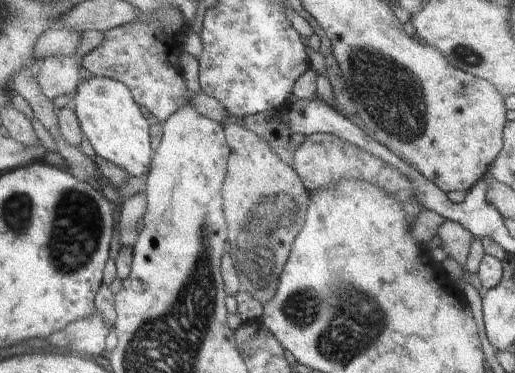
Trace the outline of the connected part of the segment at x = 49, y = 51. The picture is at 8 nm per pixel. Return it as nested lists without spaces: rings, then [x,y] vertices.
[[[49,29],[45,31],[36,44],[37,60],[45,60],[56,56],[73,56],[81,34],[77,31]]]

